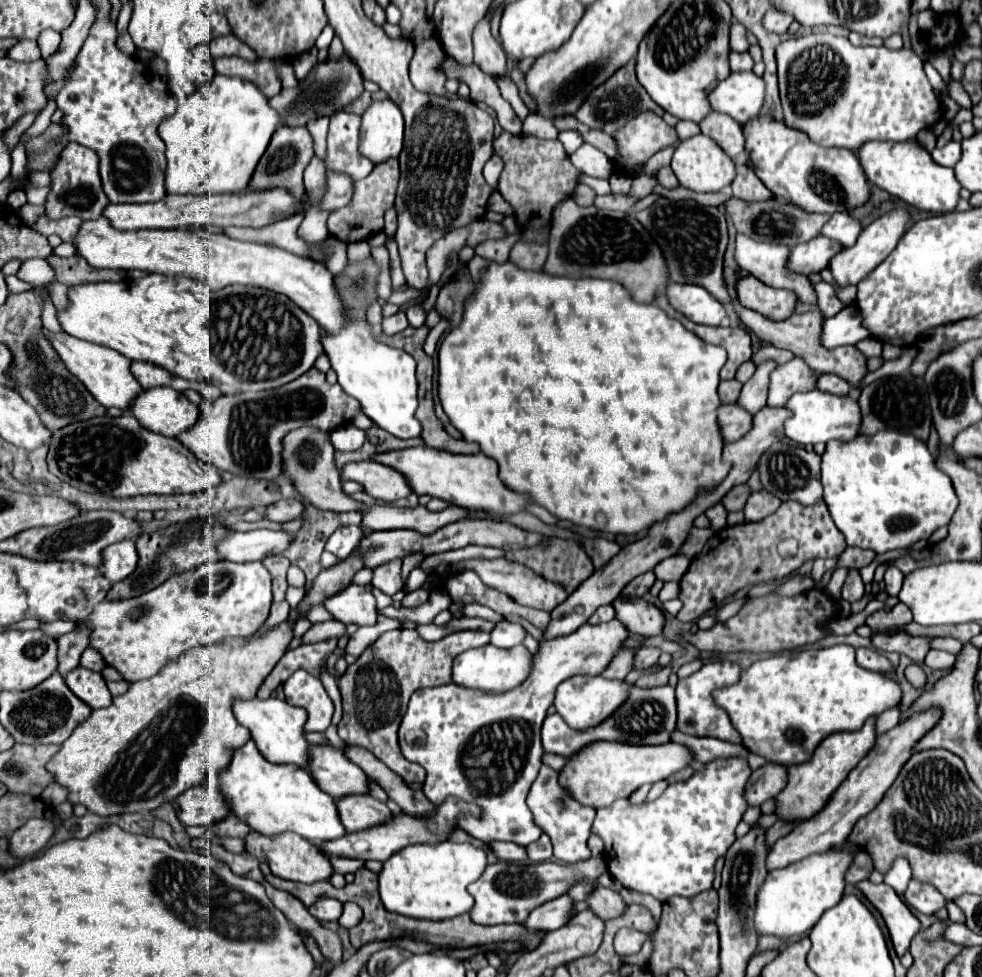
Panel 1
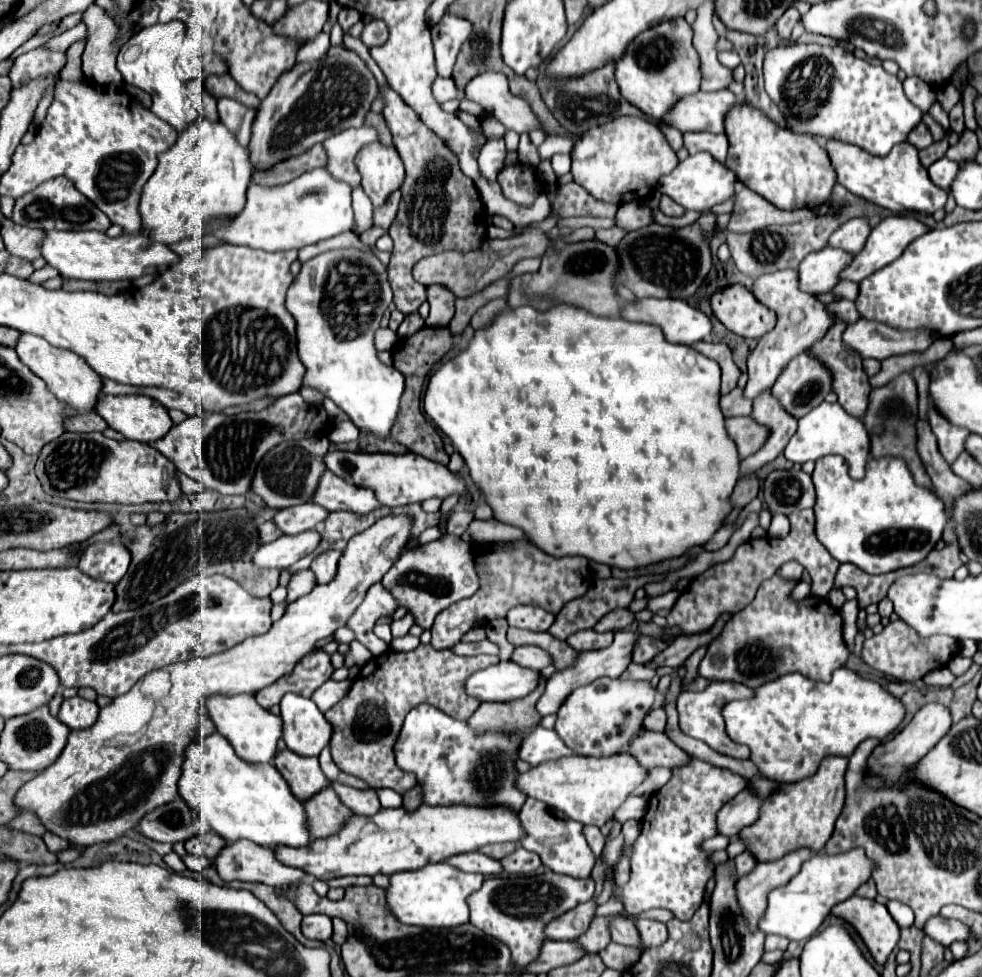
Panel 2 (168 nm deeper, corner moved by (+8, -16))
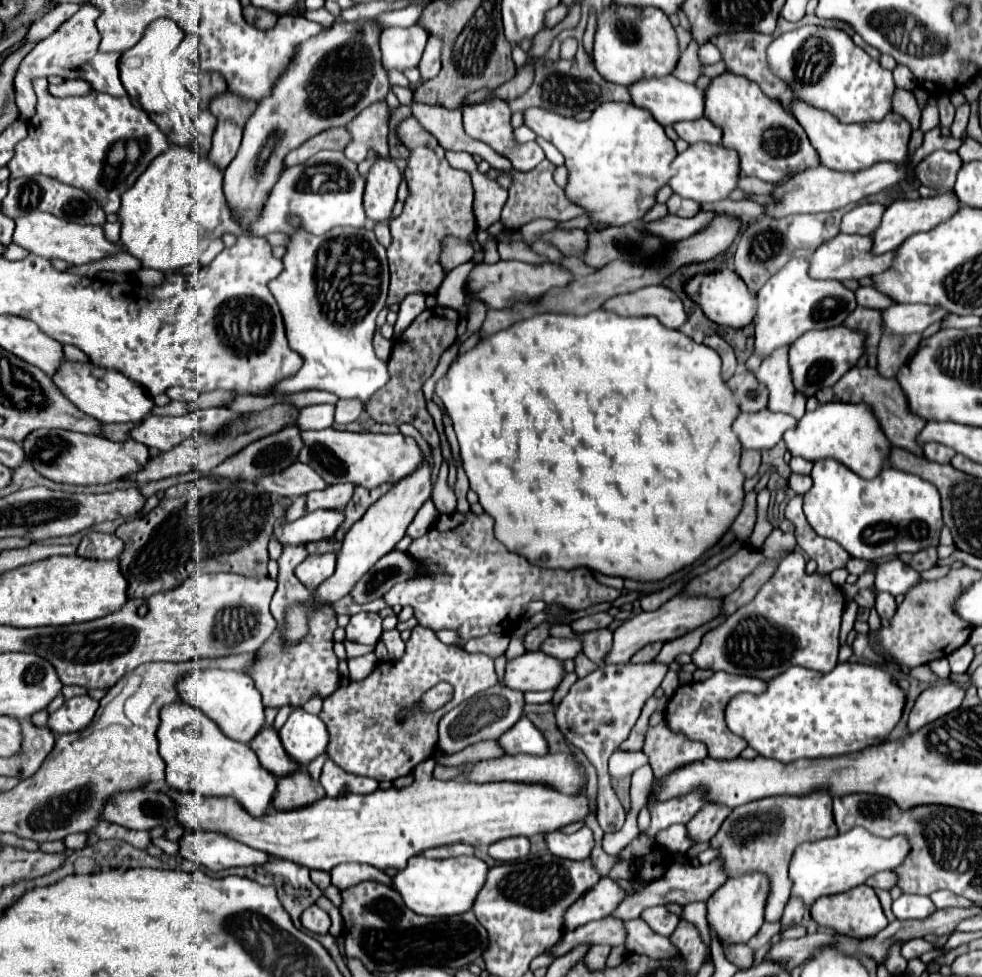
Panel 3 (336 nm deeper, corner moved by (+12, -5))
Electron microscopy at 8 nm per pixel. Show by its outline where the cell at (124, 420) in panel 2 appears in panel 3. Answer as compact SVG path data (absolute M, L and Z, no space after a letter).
M64 361L62 369L52 379L78 409L98 419L100 423L138 423L144 417L148 417L156 407L152 397L144 393L140 385L136 385L134 381L128 381L128 377L124 377L122 373L106 371L92 363L82 365L82 363Z

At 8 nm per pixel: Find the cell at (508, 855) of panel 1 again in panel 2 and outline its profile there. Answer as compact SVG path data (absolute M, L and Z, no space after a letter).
M466 852L466 854L456 854L446 860L450 866L460 868L462 872L480 872L484 876L494 876L500 874L500 862L482 854L482 852Z

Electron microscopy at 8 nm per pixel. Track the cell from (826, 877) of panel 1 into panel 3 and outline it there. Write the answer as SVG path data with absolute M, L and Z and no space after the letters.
M860 827L850 829L848 833L828 837L814 843L804 843L796 849L792 861L790 861L790 881L792 881L792 897L800 897L804 901L804 907L810 909L810 905L822 897L822 895L836 895L844 893L852 887L862 885L870 875L886 869L896 869L900 861L908 855L910 845L906 837L892 837L882 839L876 837Z

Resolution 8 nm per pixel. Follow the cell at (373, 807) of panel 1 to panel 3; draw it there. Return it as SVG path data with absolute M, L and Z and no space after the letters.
M300 769L292 775L278 779L276 799L272 801L272 807L276 807L276 811L302 809L320 801L324 795L326 791L320 781L314 781L306 769Z

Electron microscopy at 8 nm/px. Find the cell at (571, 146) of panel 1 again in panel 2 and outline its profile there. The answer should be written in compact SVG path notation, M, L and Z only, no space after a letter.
M554 154L552 156L552 168L556 176L564 176L570 172L570 156L568 154Z

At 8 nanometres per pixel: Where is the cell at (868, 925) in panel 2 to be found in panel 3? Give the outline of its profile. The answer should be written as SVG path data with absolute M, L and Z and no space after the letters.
M858 885L846 893L836 893L836 895L826 895L820 897L812 907L810 913L816 923L826 925L836 929L838 933L852 937L852 939L864 939L864 937L874 937L878 931L882 931L888 925L888 919L882 911L882 905L874 893L872 887L868 885Z

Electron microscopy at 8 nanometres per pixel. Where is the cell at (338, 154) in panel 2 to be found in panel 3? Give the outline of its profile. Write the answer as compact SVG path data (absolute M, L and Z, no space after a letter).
M378 101L370 105L368 109L360 111L348 125L350 131L350 143L344 149L344 155L350 157L350 161L360 163L366 159L368 151L376 151L382 157L388 157L388 105L386 101Z

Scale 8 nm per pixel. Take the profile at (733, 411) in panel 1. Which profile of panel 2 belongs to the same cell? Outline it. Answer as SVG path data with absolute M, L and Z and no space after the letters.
M728 418L726 430L734 438L742 460L758 452L770 436L768 428L764 424L758 424L754 418Z

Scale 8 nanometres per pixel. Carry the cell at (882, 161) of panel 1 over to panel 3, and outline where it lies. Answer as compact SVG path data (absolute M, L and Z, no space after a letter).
M794 101L790 107L792 115L798 119L798 123L808 133L808 139L812 147L818 151L820 163L834 171L848 171L858 173L864 169L870 169L876 163L894 163L906 169L906 183L912 183L916 179L914 169L908 169L910 165L910 153L908 153L908 141L910 141L910 125L900 115L890 113L880 123L868 123L868 125L844 125L836 117L832 117L826 111L814 109L802 101Z

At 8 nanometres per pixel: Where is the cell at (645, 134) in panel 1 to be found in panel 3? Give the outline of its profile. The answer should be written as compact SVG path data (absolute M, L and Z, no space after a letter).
M604 103L586 121L528 107L524 109L524 125L554 143L564 155L568 167L566 195L576 205L590 209L594 223L626 225L640 221L656 203L656 191L670 179L670 163L676 157L674 143L648 111L632 103Z

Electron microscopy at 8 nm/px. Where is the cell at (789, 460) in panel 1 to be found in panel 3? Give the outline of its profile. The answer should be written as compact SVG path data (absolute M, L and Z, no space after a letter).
M790 473L790 477L788 477L788 489L796 491L798 495L804 495L806 491L810 491L810 487L812 487L812 479L810 479L810 475Z

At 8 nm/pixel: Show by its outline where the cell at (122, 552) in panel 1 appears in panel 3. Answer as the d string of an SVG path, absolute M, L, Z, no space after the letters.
M88 531L80 545L76 555L86 557L86 559L100 559L100 561L116 561L120 553L124 551L124 543L112 533L98 533L98 531Z

